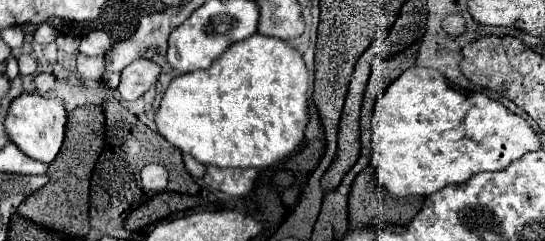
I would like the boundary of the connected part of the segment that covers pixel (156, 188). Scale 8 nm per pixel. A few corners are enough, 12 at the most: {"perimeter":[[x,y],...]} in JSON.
{"perimeter":[[160,164],[142,168],[142,186],[164,192],[168,186],[166,168]]}

